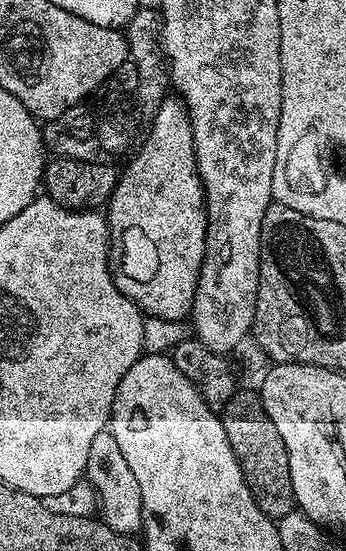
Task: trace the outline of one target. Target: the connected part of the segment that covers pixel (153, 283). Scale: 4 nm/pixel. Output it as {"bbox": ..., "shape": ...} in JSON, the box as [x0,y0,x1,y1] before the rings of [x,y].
{"bbox":[104,95,209,322],"shape":[[[177,95],[166,96],[155,115],[149,137],[143,143],[143,147],[128,158],[127,164],[129,166],[126,169],[120,170],[117,186],[112,195],[109,196],[107,202],[109,213],[104,214],[105,222],[109,225],[109,270],[113,276],[113,282],[115,287],[119,287],[119,291],[123,291],[123,295],[127,295],[127,299],[131,299],[141,308],[141,312],[146,318],[158,317],[163,320],[184,322],[193,311],[195,287],[199,283],[199,271],[205,254],[205,236],[207,235],[209,217],[205,213],[205,188],[201,182],[199,167],[195,159],[195,139],[191,131],[191,119],[189,118],[188,108],[181,97]]]}

